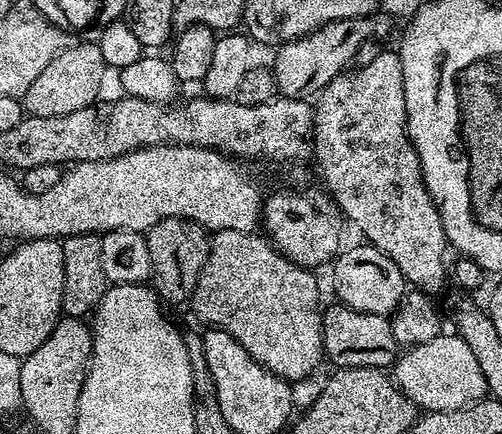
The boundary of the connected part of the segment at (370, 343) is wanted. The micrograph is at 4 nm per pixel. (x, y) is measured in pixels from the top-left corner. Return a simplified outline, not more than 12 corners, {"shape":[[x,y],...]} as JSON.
{"shape":[[323,311],[333,367],[384,370],[402,347],[383,314]]}

